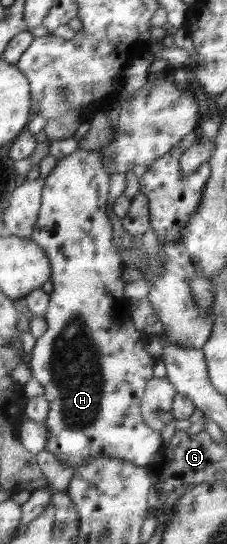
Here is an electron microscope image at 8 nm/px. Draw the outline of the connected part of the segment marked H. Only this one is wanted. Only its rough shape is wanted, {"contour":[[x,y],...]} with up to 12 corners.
{"contour":[[100,151],[44,180],[46,451],[145,467],[134,328]]}

